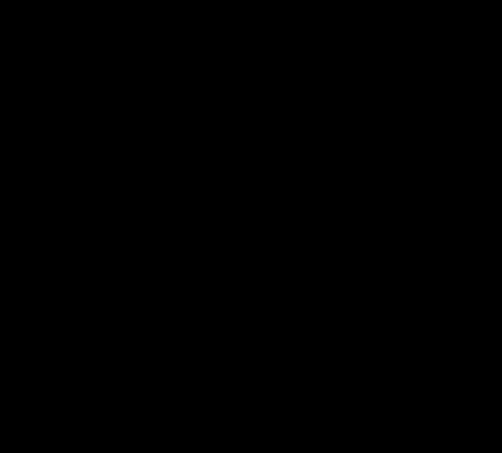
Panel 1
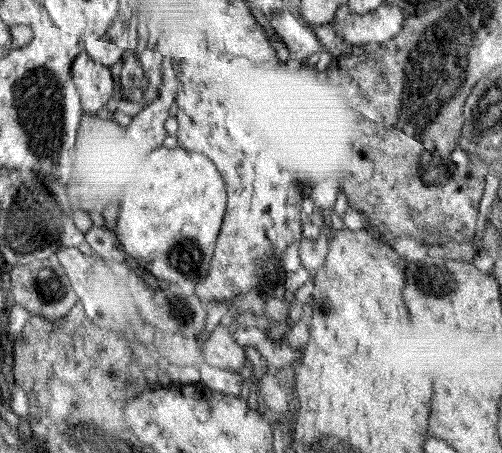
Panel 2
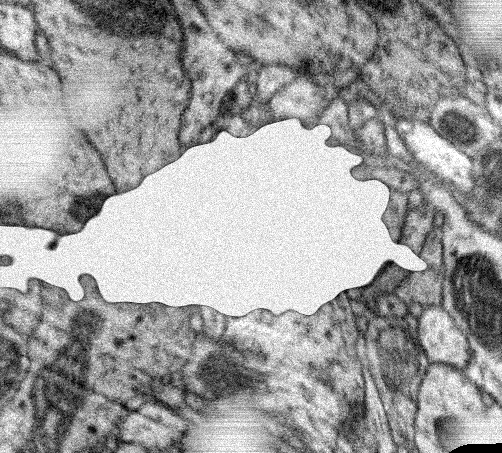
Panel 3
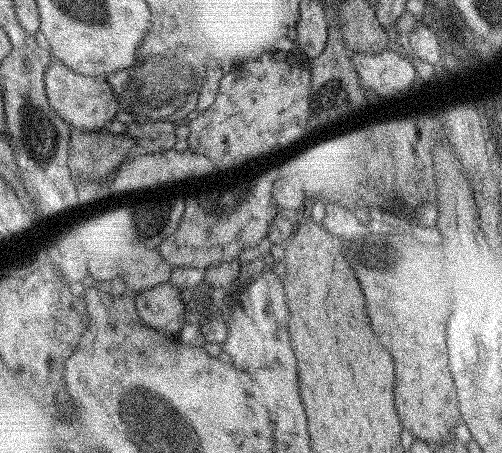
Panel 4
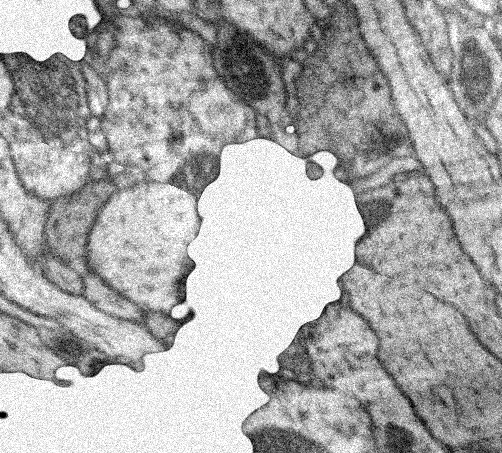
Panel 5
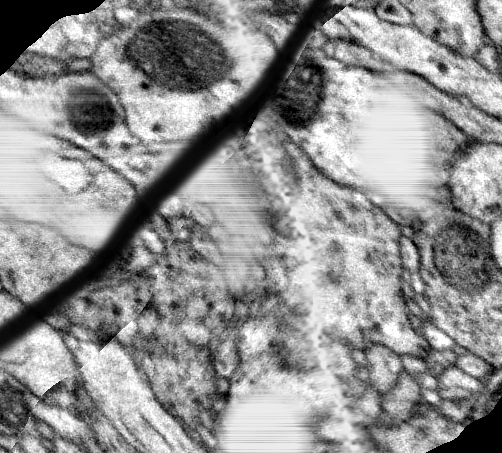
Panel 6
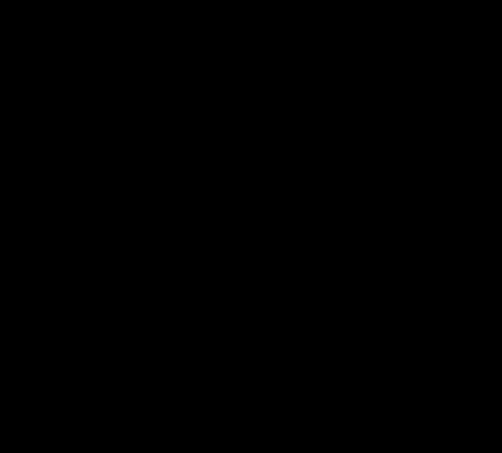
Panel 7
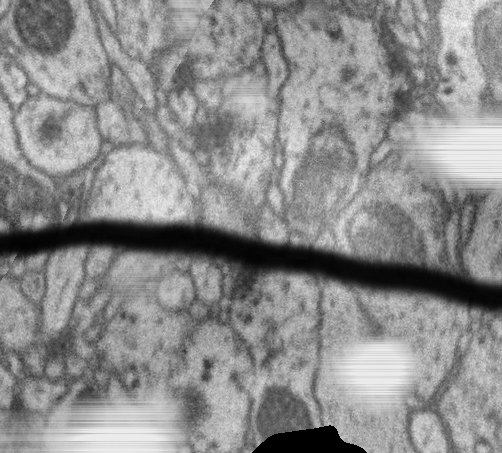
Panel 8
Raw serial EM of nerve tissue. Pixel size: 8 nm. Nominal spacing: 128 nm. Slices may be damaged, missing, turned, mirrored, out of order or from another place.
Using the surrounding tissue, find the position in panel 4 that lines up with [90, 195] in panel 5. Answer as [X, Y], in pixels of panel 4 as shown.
[112, 142]

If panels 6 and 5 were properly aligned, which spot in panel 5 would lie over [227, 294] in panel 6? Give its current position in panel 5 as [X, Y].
[295, 140]

